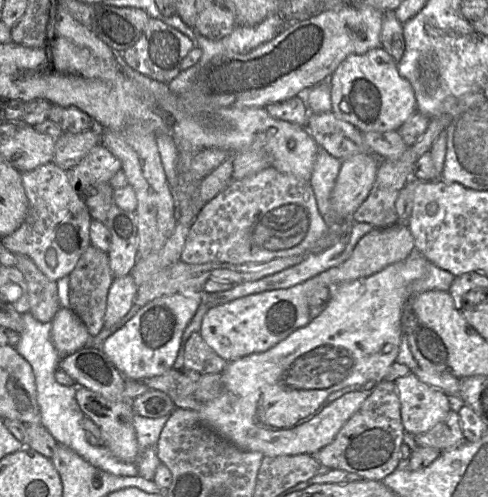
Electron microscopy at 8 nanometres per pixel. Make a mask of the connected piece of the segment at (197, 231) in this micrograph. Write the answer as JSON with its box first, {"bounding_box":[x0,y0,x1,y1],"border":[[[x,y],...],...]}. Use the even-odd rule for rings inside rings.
{"bounding_box":[181,167,328,263],"border":[[[274,167],[231,183],[197,214],[185,239],[181,261],[264,263],[274,258],[306,254],[328,231],[308,180]]]}

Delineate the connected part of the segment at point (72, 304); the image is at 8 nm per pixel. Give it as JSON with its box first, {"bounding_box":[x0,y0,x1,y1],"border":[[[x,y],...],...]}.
{"bounding_box":[69,244,113,337],"border":[[[92,244],[84,251],[75,268],[69,274],[69,308],[82,320],[92,337],[103,329],[108,292],[113,280],[108,253]]]}

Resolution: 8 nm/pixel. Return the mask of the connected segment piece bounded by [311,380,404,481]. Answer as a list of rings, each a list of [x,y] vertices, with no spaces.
[[[383,380],[343,425],[334,440],[311,456],[330,469],[351,472],[365,480],[382,481],[399,466],[403,434],[397,388],[392,381]]]

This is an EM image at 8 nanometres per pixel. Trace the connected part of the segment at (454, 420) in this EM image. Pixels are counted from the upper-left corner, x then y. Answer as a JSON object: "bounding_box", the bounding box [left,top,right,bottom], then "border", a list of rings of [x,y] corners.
{"bounding_box":[415,410,466,452],"border":[[[455,410],[429,431],[415,435],[417,447],[432,447],[441,452],[455,449],[466,442],[462,432],[460,418]]]}

